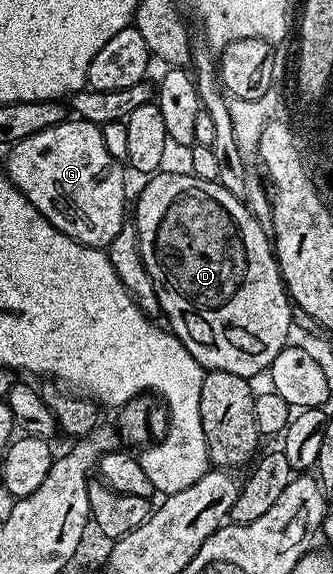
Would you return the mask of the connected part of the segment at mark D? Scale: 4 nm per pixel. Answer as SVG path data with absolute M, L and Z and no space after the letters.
M157 171L145 180L148 182L145 183L144 190L136 201L136 218L134 218L142 263L146 267L146 275L150 275L150 283L154 283L154 295L158 295L160 313L162 317L165 317L163 320L171 333L182 343L182 347L186 347L186 351L194 355L201 369L230 371L230 375L255 378L255 373L260 373L263 369L265 372L271 366L272 360L289 344L288 332L292 329L292 313L294 314L294 306L288 296L288 290L285 289L284 281L280 278L280 266L276 263L273 242L265 226L263 229L256 222L255 215L243 205L245 202L235 197L230 191L226 191L226 187L220 184L219 180L207 181L188 171L185 173L164 172Z

